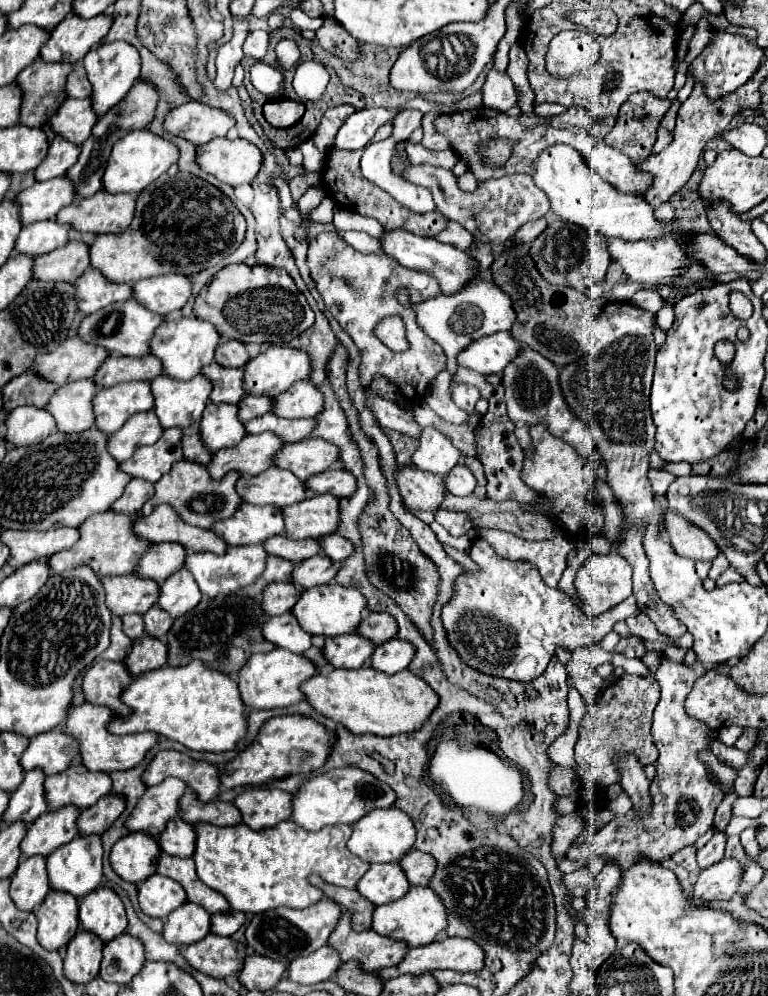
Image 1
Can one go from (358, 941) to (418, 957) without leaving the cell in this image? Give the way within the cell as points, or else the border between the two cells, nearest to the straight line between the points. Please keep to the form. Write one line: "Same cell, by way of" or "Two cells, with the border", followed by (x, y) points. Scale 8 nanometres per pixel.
Two cells, with the border (377, 973), (379, 970), (384, 970), (385, 968), (396, 966), (399, 962), (401, 962), (403, 958), (405, 958), (407, 952), (410, 950), (410, 947)

